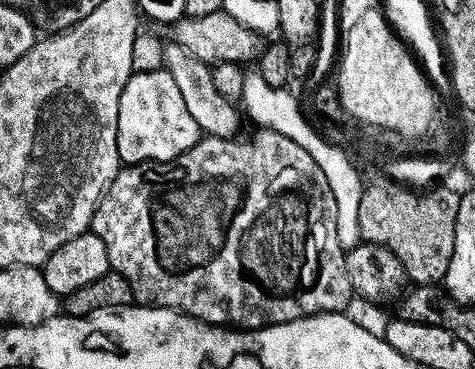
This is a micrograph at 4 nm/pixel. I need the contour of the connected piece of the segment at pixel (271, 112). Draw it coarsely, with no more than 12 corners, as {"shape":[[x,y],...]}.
{"shape":[[247,72],[241,104],[259,128],[294,140],[326,175],[338,243],[361,244],[365,182],[339,144],[323,141],[287,88]]}

